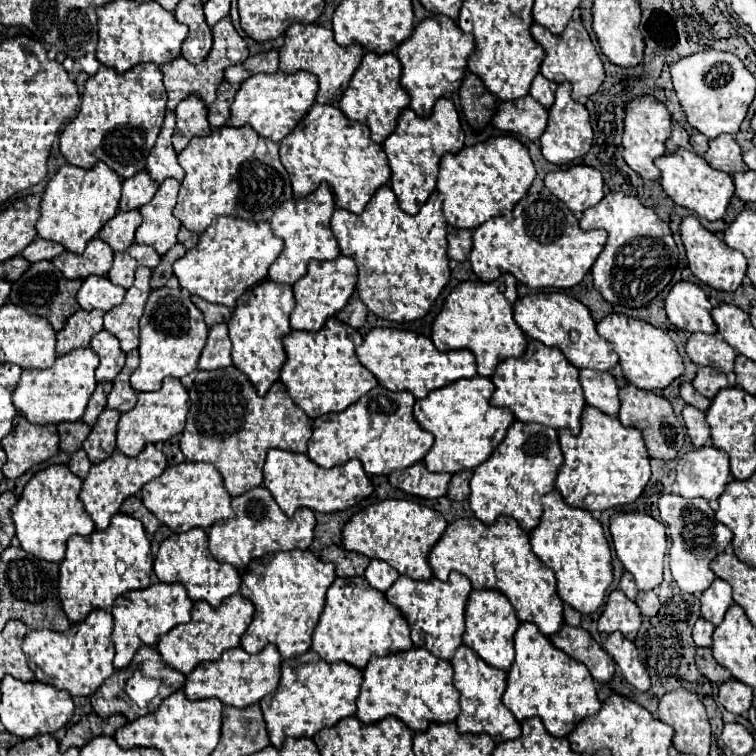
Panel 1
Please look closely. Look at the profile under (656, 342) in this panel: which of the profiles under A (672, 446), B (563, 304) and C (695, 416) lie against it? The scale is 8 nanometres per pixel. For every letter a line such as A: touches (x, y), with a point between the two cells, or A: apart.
A: touches (637, 386)
B: touches (607, 341)
C: apart

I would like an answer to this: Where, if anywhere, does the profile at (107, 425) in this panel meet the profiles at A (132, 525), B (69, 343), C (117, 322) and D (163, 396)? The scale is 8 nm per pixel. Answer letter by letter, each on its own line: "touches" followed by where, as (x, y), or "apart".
A: apart
B: apart
C: apart
D: touches (116, 430)

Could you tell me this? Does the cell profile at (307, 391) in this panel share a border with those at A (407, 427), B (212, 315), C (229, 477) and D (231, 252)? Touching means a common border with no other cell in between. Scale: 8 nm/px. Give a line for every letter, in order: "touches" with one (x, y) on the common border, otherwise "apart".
A: touches (346, 407)
B: apart
C: touches (293, 400)
D: apart

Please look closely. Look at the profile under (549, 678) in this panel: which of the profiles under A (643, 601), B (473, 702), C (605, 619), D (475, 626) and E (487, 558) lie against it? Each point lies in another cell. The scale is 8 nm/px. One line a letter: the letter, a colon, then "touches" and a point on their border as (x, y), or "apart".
A: apart
B: touches (503, 702)
C: apart
D: touches (514, 647)
E: touches (536, 626)

